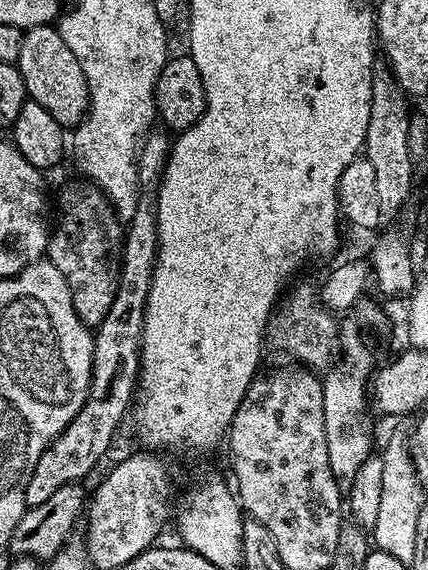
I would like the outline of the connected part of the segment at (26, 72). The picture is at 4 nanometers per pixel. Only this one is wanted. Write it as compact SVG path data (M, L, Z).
M41 24L35 28L25 29L22 33L20 58L16 67L22 76L27 97L40 102L40 106L44 106L44 110L48 110L48 114L52 114L52 118L56 118L56 122L60 122L63 129L73 129L86 117L86 111L90 109L90 87L84 78L84 70L80 70L80 62L76 62L76 54L68 50L68 42L60 38L57 27Z

